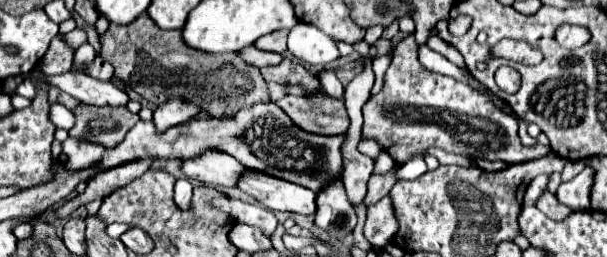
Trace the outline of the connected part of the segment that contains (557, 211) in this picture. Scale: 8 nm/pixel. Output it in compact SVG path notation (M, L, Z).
M545 191L545 193L539 197L537 207L539 207L541 211L545 211L549 217L555 217L555 219L563 219L563 217L567 217L567 215L571 213L571 209L567 209L565 205L561 205L561 203L555 199L555 195L549 193L549 191Z

